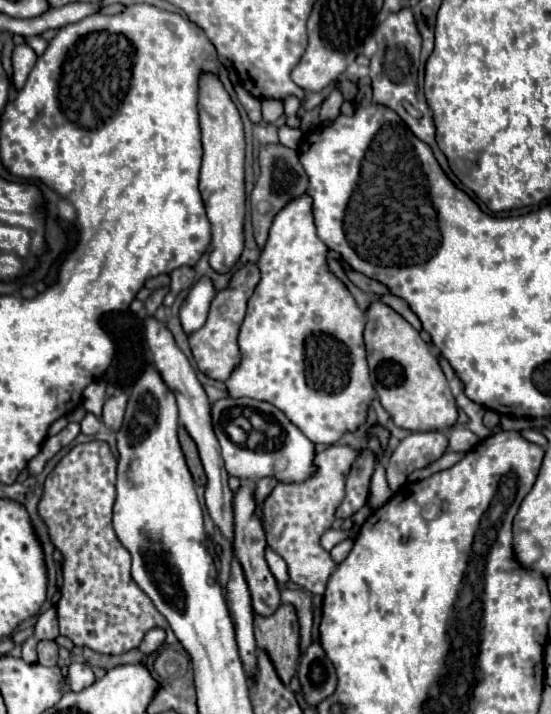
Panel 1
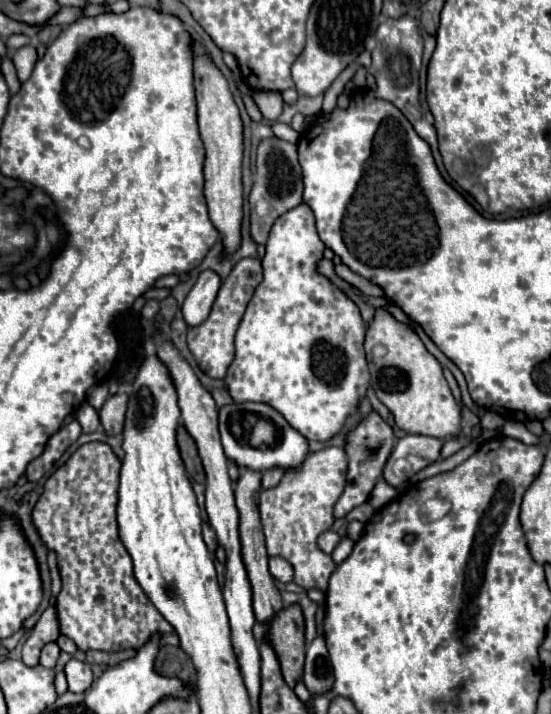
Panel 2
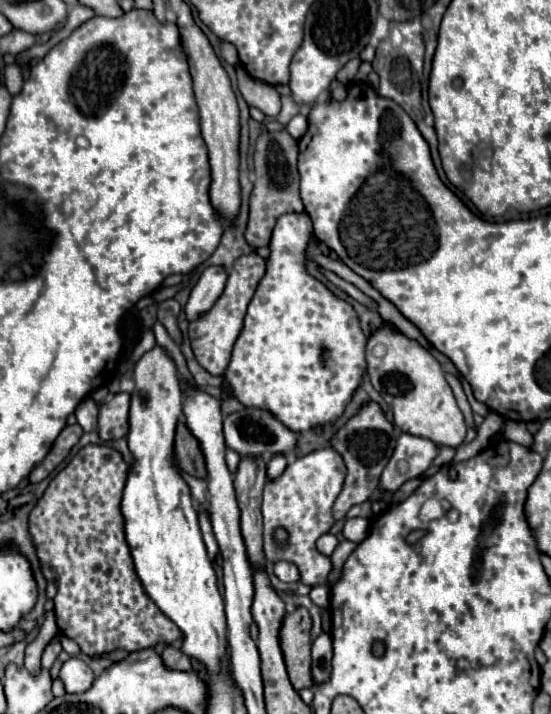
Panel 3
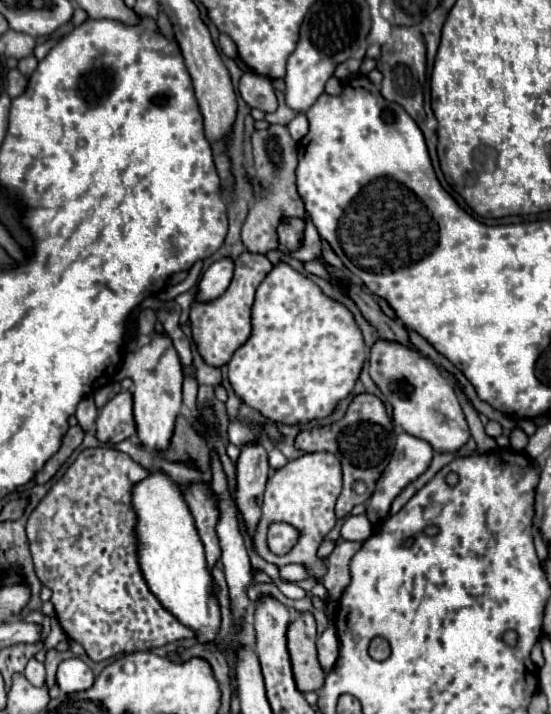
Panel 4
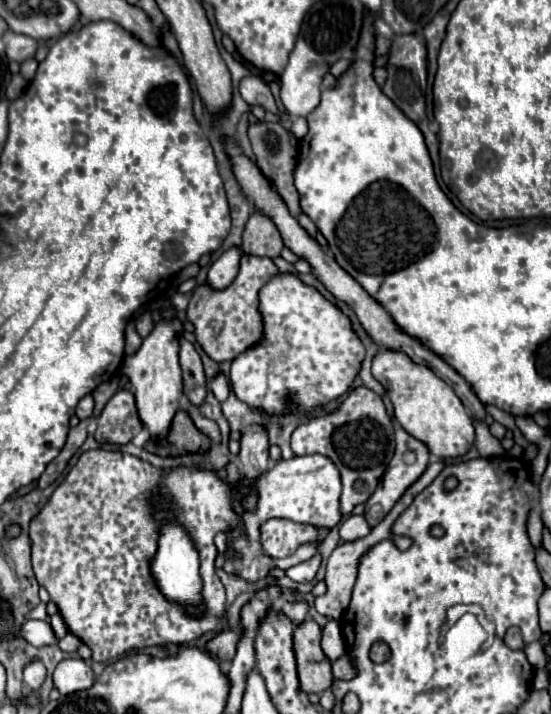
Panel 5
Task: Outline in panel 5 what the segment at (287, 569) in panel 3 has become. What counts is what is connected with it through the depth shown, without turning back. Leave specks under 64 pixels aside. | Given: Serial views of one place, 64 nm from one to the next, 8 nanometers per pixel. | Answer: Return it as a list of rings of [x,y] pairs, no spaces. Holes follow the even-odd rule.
[[[316,554],[314,558],[310,558],[310,560],[302,562],[302,564],[296,564],[292,568],[288,568],[286,570],[286,576],[290,580],[294,580],[294,582],[312,582],[316,578],[318,568],[320,568],[320,560],[322,560],[320,554]]]

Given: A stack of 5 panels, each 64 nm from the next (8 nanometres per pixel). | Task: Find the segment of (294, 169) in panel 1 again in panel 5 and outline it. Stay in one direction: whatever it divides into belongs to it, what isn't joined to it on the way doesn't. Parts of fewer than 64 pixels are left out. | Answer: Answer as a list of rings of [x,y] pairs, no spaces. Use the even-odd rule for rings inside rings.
[[[256,122],[256,124],[250,124],[248,136],[250,136],[250,142],[252,142],[252,150],[256,154],[258,168],[274,184],[274,188],[278,190],[278,194],[286,202],[288,210],[292,212],[292,216],[298,216],[300,214],[300,204],[298,204],[298,192],[294,188],[294,178],[292,178],[292,172],[294,172],[294,166],[296,166],[296,150],[290,146],[288,132],[282,128],[280,122]],[[254,212],[246,222],[246,230],[242,236],[242,250],[254,256],[278,258],[282,248],[284,248],[282,238],[272,220],[260,212]]]

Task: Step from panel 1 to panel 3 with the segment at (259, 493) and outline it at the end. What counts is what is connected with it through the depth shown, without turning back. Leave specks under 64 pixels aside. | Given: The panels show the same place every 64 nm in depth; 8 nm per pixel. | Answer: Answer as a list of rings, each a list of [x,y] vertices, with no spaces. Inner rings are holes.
[[[270,456],[270,460],[268,460],[268,478],[278,478],[284,472],[286,464],[288,464],[286,456]]]

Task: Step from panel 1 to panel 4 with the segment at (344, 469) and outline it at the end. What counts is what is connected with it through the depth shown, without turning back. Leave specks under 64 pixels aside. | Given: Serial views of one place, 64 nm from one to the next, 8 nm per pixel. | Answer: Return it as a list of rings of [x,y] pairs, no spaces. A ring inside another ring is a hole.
[[[314,452],[314,454],[302,454],[296,460],[290,460],[284,468],[274,470],[268,476],[266,490],[264,490],[264,504],[262,504],[262,518],[256,524],[256,530],[252,534],[254,550],[260,558],[266,562],[276,564],[278,568],[286,564],[304,564],[310,568],[310,576],[322,578],[326,572],[324,562],[316,556],[318,546],[322,544],[324,536],[332,530],[332,524],[336,524],[334,506],[342,492],[342,470],[336,456],[328,452]],[[272,522],[288,522],[300,530],[300,540],[286,556],[276,556],[266,546],[266,530]]]

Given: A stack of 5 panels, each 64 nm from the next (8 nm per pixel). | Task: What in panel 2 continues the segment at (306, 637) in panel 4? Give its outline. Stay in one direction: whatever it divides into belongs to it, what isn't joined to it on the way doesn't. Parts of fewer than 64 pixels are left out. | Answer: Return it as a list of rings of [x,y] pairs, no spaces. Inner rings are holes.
[[[292,604],[288,610],[284,608],[274,616],[270,626],[256,622],[253,626],[253,635],[258,642],[268,636],[272,642],[282,674],[290,688],[294,688],[304,676],[304,652],[306,652],[306,626],[304,614],[298,604]]]

